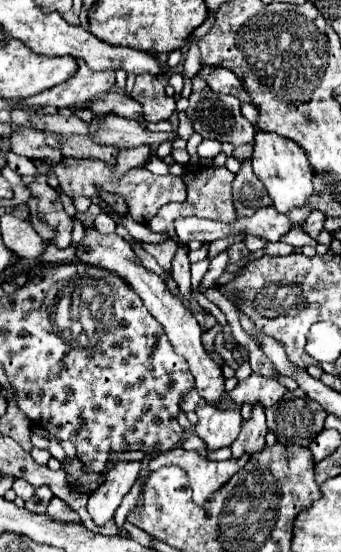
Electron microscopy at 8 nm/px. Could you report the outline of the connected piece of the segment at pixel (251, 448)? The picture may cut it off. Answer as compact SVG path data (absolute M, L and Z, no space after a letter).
M254 406L252 418L242 424L238 440L232 444L232 458L240 458L242 454L254 454L264 448L264 436L268 432L266 418L264 418L264 408Z

